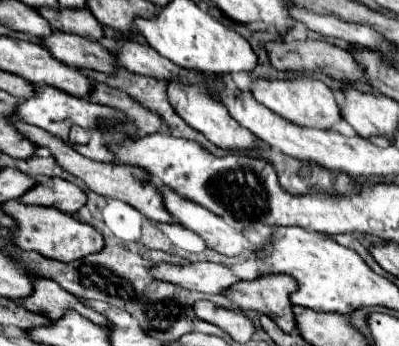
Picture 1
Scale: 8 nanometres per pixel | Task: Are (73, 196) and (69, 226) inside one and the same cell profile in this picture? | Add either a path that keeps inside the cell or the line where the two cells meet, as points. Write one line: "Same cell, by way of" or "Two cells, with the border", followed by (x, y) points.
Two cells, with the border (19, 200), (25, 205), (55, 207), (55, 209), (59, 209), (63, 213), (74, 214)

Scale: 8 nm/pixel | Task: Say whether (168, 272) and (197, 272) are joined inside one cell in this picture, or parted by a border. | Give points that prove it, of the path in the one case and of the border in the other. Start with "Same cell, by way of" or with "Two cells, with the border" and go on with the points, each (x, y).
Same cell, by way of (183, 276)

